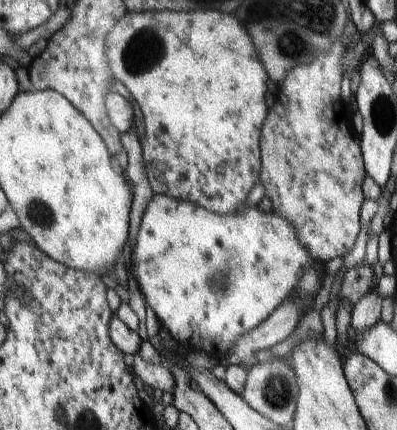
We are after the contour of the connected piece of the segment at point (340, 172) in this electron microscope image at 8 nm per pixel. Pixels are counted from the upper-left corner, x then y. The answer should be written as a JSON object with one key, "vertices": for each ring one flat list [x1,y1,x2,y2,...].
{"vertices":[[336,41,328,53,320,53,310,65,288,71,284,85,280,85,286,101,274,101,266,113,260,133,262,165,259,181,264,187,265,196,272,203,272,212,284,217,294,227,300,245,308,251,313,262,320,261,323,265,330,259,343,258,354,247,362,227,360,206,365,199,360,187,366,177,360,149,361,135,354,129,350,106,340,97,342,57,344,47,340,41]]}

